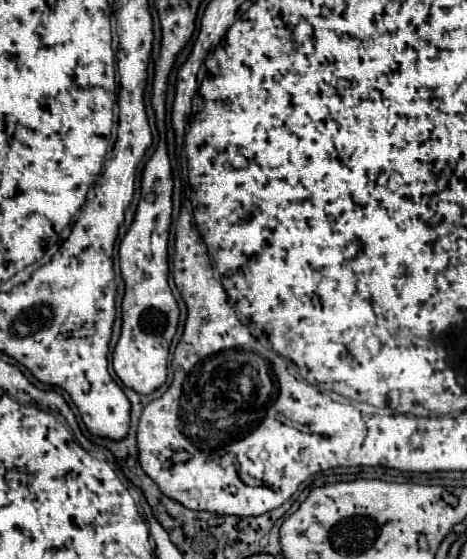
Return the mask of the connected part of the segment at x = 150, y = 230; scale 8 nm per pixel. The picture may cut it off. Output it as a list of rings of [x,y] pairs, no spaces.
[[[159,127],[159,144],[142,172],[142,200],[136,218],[120,242],[120,272],[126,282],[122,300],[122,334],[114,350],[114,372],[122,384],[138,394],[152,394],[166,382],[168,350],[178,326],[178,304],[168,286],[168,234],[172,222],[172,170],[165,129]]]

